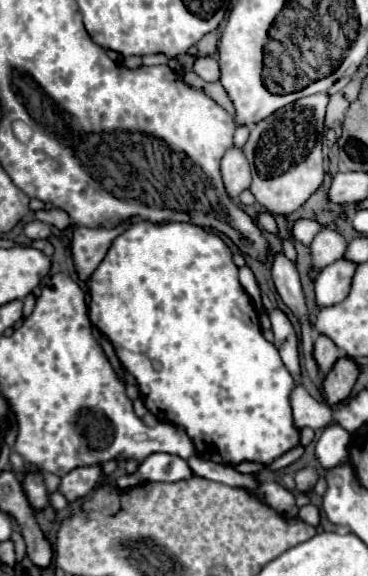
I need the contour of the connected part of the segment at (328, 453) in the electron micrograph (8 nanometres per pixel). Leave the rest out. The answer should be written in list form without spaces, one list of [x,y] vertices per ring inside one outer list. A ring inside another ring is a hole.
[[[329,425],[323,429],[323,435],[317,441],[317,459],[325,469],[335,467],[349,455],[351,433],[347,433],[341,425]]]

